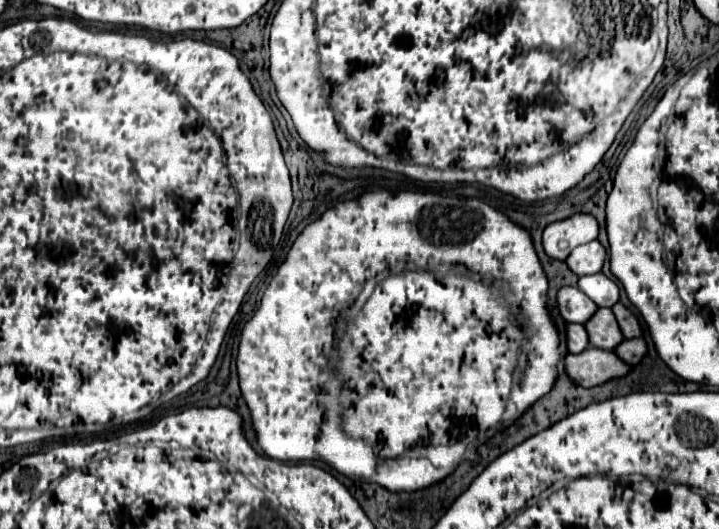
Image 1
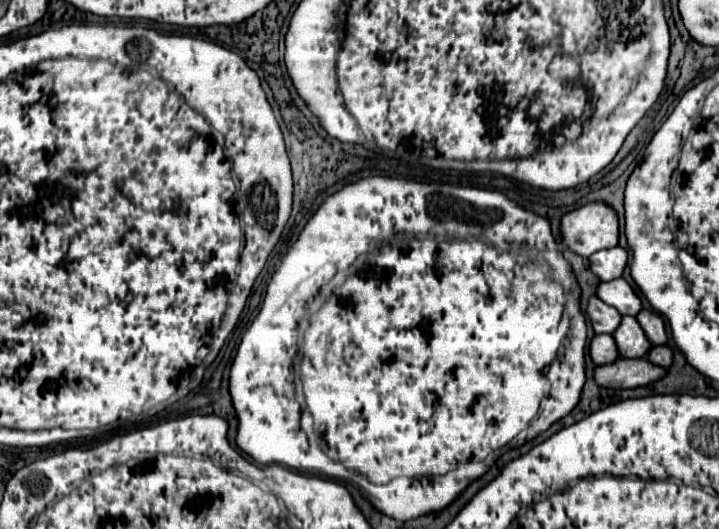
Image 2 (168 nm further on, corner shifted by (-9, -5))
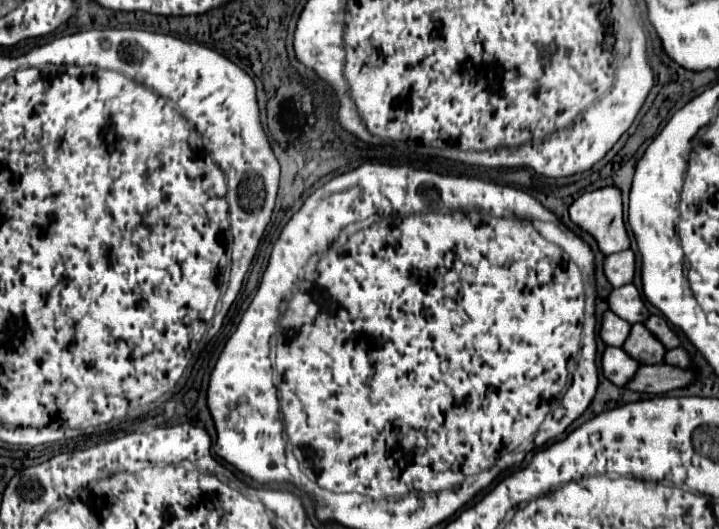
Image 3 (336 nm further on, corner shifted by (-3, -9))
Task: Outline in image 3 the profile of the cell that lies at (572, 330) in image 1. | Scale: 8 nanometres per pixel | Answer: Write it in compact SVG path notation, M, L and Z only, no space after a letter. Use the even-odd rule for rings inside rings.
M606 347L604 355L602 355L602 371L618 387L628 385L634 379L638 367L640 367L640 363L636 359L632 359L624 349Z

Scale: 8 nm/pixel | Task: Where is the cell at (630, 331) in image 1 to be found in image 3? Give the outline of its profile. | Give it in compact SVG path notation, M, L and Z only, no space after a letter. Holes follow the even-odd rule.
M652 315L652 317L648 317L648 321L644 323L662 343L664 343L664 347L666 349L674 349L674 347L678 347L680 345L680 337L678 337L678 333L668 325L668 321L664 319L664 317L660 317L660 315Z

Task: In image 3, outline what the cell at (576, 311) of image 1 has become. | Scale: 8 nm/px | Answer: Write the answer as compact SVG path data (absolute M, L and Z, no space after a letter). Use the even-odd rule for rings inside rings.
M606 311L604 315L604 321L602 321L602 329L600 329L600 337L606 345L612 345L612 347L622 347L628 333L630 333L630 323L626 323L624 319L620 319L616 313L612 311Z

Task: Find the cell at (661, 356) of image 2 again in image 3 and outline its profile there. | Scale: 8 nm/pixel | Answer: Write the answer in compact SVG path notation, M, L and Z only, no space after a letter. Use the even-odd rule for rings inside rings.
M676 347L676 349L668 351L668 353L666 353L666 363L676 365L676 367L682 367L682 369L692 367L692 359L690 359L690 355L688 355L682 347Z

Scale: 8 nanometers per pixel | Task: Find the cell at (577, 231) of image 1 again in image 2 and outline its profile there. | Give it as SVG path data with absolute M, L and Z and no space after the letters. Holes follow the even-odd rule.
M588 203L562 217L560 233L562 233L564 245L572 253L576 253L580 257L590 257L592 253L596 253L600 249L610 249L610 247L618 245L618 217L616 217L614 209L608 207L606 203Z

